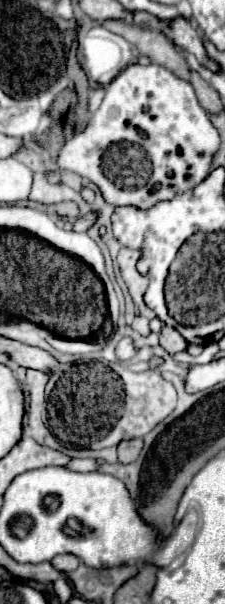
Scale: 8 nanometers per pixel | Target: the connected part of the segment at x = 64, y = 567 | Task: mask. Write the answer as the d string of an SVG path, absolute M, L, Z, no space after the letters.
M63 554L63 556L55 556L55 558L51 560L51 564L53 564L53 568L57 568L59 572L67 574L67 572L71 572L71 570L75 570L75 568L79 566L79 558L75 558L75 556L71 556L71 554Z

